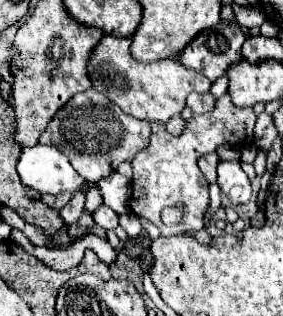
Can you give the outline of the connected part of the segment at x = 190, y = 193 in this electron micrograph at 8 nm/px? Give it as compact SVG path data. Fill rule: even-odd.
M222 95L216 101L216 109L206 115L194 115L192 121L188 121L184 133L180 137L174 137L166 131L162 123L152 123L152 139L150 145L136 153L132 159L132 197L130 197L130 211L138 217L148 219L154 223L162 235L176 235L182 231L200 231L204 227L204 215L210 205L210 195L204 175L196 165L198 157L204 153L216 151L218 145L230 143L236 147L252 145L254 143L254 123L256 115L252 107L238 109L232 101L230 95ZM182 205L184 215L182 221L166 227L162 223L162 209Z

